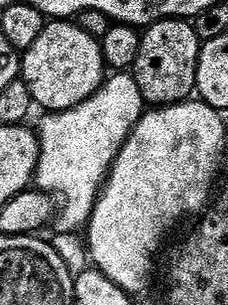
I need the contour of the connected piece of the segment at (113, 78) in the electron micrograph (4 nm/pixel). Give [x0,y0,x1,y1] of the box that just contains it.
[34,73,145,279]

